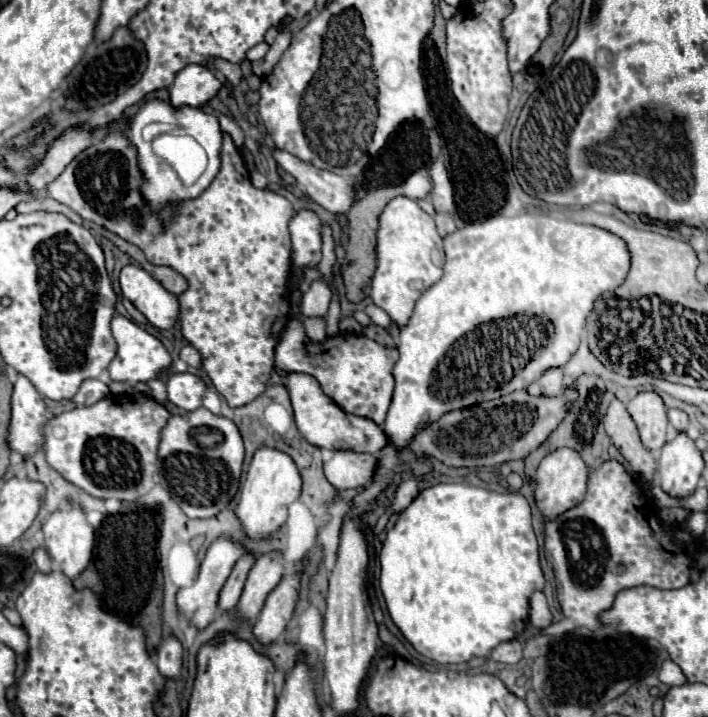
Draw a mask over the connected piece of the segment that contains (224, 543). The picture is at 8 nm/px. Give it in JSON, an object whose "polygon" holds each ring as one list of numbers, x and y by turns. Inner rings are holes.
{"polygon":[[218,536,210,544,210,548,208,548,208,552,206,552,206,556,202,560,200,574,198,574,196,582,190,588,178,590,178,608,180,608,180,614,184,618,188,618,190,622,194,622,196,628,204,628,204,626,208,626,214,620,214,616,216,616,216,604,218,604,218,596,220,596,220,588,224,586,224,580,230,576,236,560,242,554,244,554,244,548,238,542,234,542,234,540,226,538,226,536]]}

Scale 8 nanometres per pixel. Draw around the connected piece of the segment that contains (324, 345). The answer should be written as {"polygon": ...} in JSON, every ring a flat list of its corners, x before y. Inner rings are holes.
{"polygon":[[290,320,284,328,284,338,276,346,276,368,282,372,300,372,318,380,322,392,332,398,344,412,356,414,384,424,388,406,392,402,394,378,392,368,398,360,396,348,386,348,366,336,340,332,338,336,328,336,324,342,314,342,306,336,300,320]]}

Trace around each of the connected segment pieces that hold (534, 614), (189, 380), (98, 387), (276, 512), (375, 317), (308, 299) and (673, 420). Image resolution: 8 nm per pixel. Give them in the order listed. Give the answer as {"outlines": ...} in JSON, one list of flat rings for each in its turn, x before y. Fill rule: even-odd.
{"outlines":[[[534,592,530,598,530,624,536,628,550,626,550,610,542,592]],[[190,372,170,374,166,380,166,388,168,388,168,400,186,412,200,408,202,398,206,394,204,380]],[[84,380,72,402,76,406,92,406,94,402,108,396,108,386,102,380]],[[270,446,258,448,250,462,246,482,242,486,242,498,236,508,236,514,244,526,244,532,250,538,264,538,274,530,278,530,288,518,288,510,286,510,288,504,298,500,300,488,302,488,302,476,292,456]],[[368,304,368,306,364,308,364,312,370,316,370,320,372,320,374,324,378,324,378,326,382,326,382,328,390,330,392,320,390,320,390,316,388,316,388,314,386,314,382,308,378,308,376,304]],[[314,280,308,288,308,292,302,296,302,302,300,302,302,318,306,318,306,316,326,316,330,296,332,296,332,292,330,292,328,284,322,282,322,280]],[[670,408,668,410,668,418,674,430,688,430,688,414,680,408]]]}

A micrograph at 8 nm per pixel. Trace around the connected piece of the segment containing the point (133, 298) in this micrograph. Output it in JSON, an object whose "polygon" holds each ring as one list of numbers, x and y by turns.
{"polygon":[[128,264,120,270,122,294,158,330,172,330,180,318,178,296,168,292,150,272]]}

